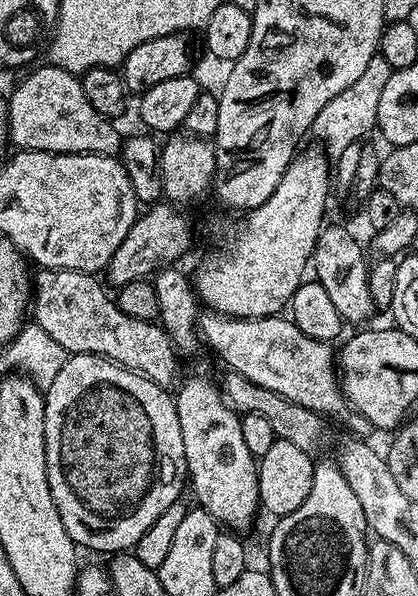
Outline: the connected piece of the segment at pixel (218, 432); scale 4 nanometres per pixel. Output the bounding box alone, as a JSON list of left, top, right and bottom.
[174,376,261,534]

